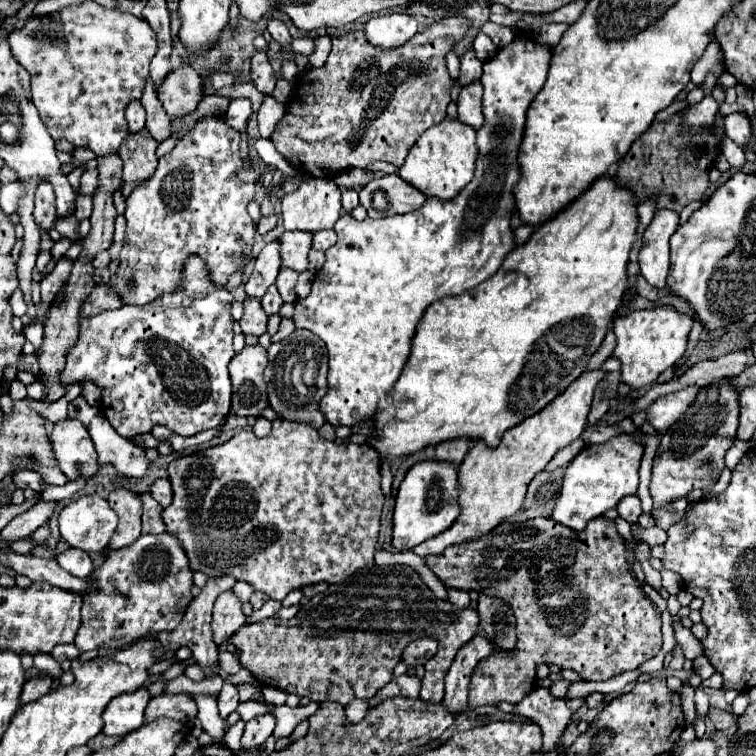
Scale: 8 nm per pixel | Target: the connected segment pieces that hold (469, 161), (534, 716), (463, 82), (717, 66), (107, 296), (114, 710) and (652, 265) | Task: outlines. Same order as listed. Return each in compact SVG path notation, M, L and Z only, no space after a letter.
M447 118L443 120L443 124L429 128L425 136L421 136L419 144L411 148L405 164L397 170L397 174L405 182L421 190L425 196L435 196L439 200L451 200L471 182L477 154L479 150L475 142L475 130L459 120Z
M535 686L519 704L515 704L513 714L543 726L543 752L557 746L559 736L571 718L571 710L567 708L565 700L553 698L543 686Z
M467 52L463 58L461 58L461 74L459 74L459 86L469 86L473 82L479 80L481 76L481 70L483 68L483 62L475 56L475 52Z
M713 40L713 42L707 46L707 52L703 52L703 56L695 62L695 66L693 66L693 70L691 70L691 82L693 82L693 84L701 84L709 70L713 70L717 76L721 76L721 72L725 70L721 58L723 58L723 52L721 52L721 48L719 48L719 42Z
M95 286L93 292L89 294L89 298L83 302L81 318L95 316L105 310L117 310L117 308L121 308L121 304L119 304L119 300L115 300L109 286Z
M139 688L135 692L115 696L103 712L103 734L105 736L125 736L145 724L145 708L149 704L149 692Z
M657 210L643 234L643 248L639 250L641 276L655 288L665 288L669 274L669 238L679 226L679 214L671 210Z

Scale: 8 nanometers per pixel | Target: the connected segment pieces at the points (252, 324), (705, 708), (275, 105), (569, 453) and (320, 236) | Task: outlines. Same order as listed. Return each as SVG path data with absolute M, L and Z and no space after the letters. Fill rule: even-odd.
M247 298L243 304L245 304L245 312L243 312L243 318L239 320L243 334L245 336L247 334L253 334L253 336L265 334L267 332L267 314L263 312L261 302Z
M695 691L694 702L696 714L706 717L710 709L708 695L704 691Z
M265 96L259 112L257 112L257 122L259 122L259 134L261 138L269 138L277 126L277 122L285 114L285 104L277 102L275 98Z
M577 438L577 440L573 440L569 446L565 446L565 448L561 448L555 456L553 456L553 460L547 464L547 468L545 470L555 470L555 468L559 468L559 466L567 466L581 450L583 450L583 440L581 438Z
M323 230L323 232L315 232L313 234L313 248L315 250L327 250L327 248L331 248L333 244L335 244L335 240L337 240L337 236L335 236L335 232L333 230Z

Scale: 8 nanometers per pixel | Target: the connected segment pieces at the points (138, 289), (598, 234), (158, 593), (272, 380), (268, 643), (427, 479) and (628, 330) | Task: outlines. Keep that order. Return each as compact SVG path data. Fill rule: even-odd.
M207 116L197 122L193 132L187 134L171 154L159 158L155 176L143 184L143 188L135 188L129 194L125 210L125 246L119 254L119 270L109 280L109 286L123 304L149 304L167 292L179 290L183 264L191 254L205 260L209 278L217 286L223 286L227 278L243 266L237 240L243 238L245 244L255 242L255 224L247 214L247 204L255 198L255 170L245 170L241 166L239 142L239 132L231 130L221 116Z
M599 178L579 200L569 204L569 208L565 208L563 212L553 216L551 222L547 220L545 224L541 224L531 234L527 244L511 250L507 254L503 266L499 268L499 272L495 272L495 276L491 276L483 284L475 286L473 290L467 290L465 294L447 296L447 298L431 304L417 324L413 348L411 348L409 360L407 360L399 380L387 392L387 400L381 400L377 406L377 412L373 416L375 436L369 440L369 446L373 446L379 452L379 456L387 458L387 460L411 456L411 454L419 452L421 448L437 446L441 442L457 440L457 438L469 438L473 442L483 440L489 448L497 448L497 444L501 442L501 436L509 428L513 428L515 424L519 424L525 418L543 410L551 400L555 400L557 394L561 394L573 380L577 380L585 372L589 358L597 352L597 348L601 346L601 342L607 334L611 316L621 306L623 292L627 288L627 260L629 260L631 246L635 242L635 234L637 234L637 206L631 204L631 196L627 196L627 192L623 192L623 188L619 188L617 184L611 184L611 178Z
M141 534L127 548L109 552L105 562L89 578L91 588L83 592L81 628L75 636L79 652L97 648L119 650L159 632L173 632L193 600L193 572L181 544L169 534L153 536L149 550L145 550L145 536Z
M295 330L285 340L269 346L267 360L269 360L269 364L263 372L263 376L267 382L269 406L279 414L279 418L311 424L313 428L321 428L325 424L325 416L319 410L319 402L327 394L327 350L325 350L323 340L319 340L315 334L311 334L307 330ZM309 360L313 360L315 368L317 368L311 386L307 386L303 382L303 372L305 372L305 366Z
M373 566L357 570L343 584L331 584L327 590L313 596L291 620L265 618L255 624L245 624L229 640L235 648L241 648L241 666L247 668L261 686L273 686L289 694L307 696L309 700L325 702L335 700L339 704L349 704L355 698L373 698L393 674L401 652L411 640L421 636L431 636L439 642L437 654L427 662L427 672L423 678L421 698L433 704L443 700L443 678L457 654L457 650L477 634L479 616L473 608L459 610L451 602L437 600L431 590L423 584L419 574L409 566Z
M417 462L401 482L397 492L395 510L393 510L393 540L391 546L395 550L413 550L417 544L445 532L459 516L457 504L457 468L451 464L435 464L435 462Z
M659 306L655 310L637 310L613 320L613 332L617 336L617 346L613 356L621 362L621 382L631 388L643 388L653 384L659 374L675 366L685 354L687 336L691 332L693 318L679 314L669 306Z

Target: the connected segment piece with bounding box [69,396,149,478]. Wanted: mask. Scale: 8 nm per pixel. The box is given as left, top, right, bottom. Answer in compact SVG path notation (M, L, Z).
M83 396L75 398L69 402L69 416L71 418L77 418L83 422L83 426L89 430L91 434L91 440L95 444L95 450L99 454L99 466L105 466L105 464L113 464L117 468L117 472L121 476L129 476L129 478L143 478L149 470L149 460L143 452L143 448L131 440L123 440L109 424L109 420L103 416L103 412L99 408L93 408L87 404L87 400Z

